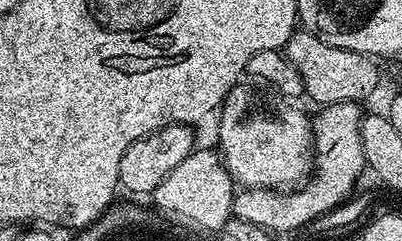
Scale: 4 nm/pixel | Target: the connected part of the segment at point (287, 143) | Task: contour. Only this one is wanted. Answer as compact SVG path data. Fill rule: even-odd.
M256 87L232 88L225 103L219 109L221 121L217 124L217 144L225 169L241 188L275 188L289 190L300 185L310 175L313 167L313 126L311 116L301 108L296 108L292 99L279 96L269 90Z

